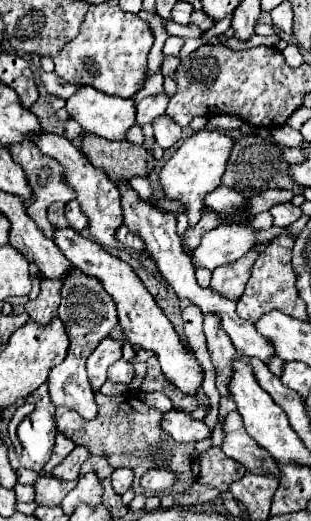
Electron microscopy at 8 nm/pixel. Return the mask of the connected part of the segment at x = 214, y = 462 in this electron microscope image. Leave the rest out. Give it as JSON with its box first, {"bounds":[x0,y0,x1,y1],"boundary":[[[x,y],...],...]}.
{"bounds":[197,446,245,492],"boundary":[[[211,446],[201,454],[201,474],[197,482],[215,486],[219,492],[225,492],[235,480],[243,478],[245,474],[245,466],[241,466],[235,460],[229,460],[229,456],[221,452],[221,448]]]}

